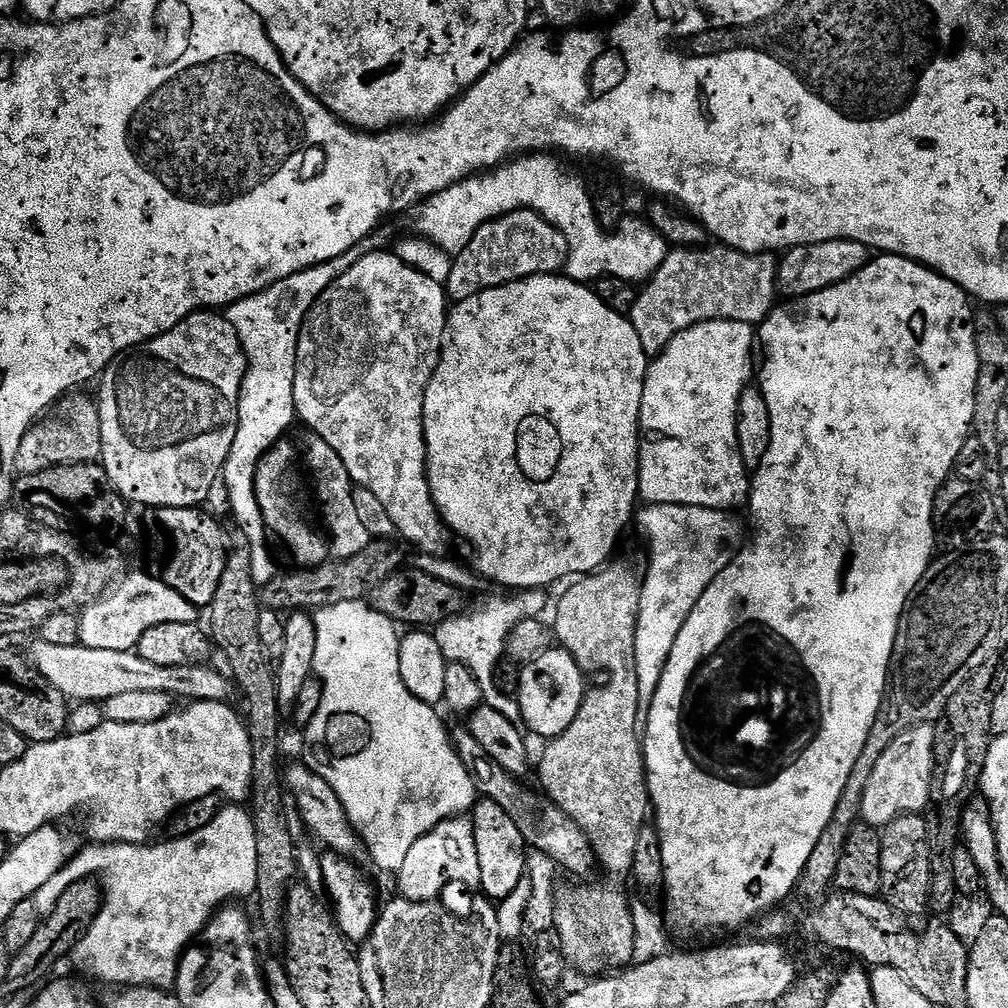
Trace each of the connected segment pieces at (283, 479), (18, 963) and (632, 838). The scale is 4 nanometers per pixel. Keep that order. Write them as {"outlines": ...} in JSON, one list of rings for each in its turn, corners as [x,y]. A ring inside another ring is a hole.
{"outlines":[[[[289,439],[280,440],[260,459],[255,476],[255,496],[269,535],[286,544],[289,554],[303,568],[314,568],[327,561],[330,550],[327,541],[321,538],[304,522],[296,504],[296,450]]],[[[95,879],[79,880],[74,886],[68,887],[62,894],[62,898],[58,899],[58,906],[52,908],[49,916],[41,919],[34,938],[30,938],[27,946],[22,946],[22,950],[14,953],[10,962],[7,991],[13,994],[43,985],[53,975],[52,967],[67,952],[69,955],[75,949],[76,943],[88,932],[88,928],[100,913],[101,903],[102,888]]],[[[617,562],[609,563],[607,566],[595,571],[589,572],[586,576],[581,576],[575,582],[569,583],[564,593],[560,596],[560,601],[556,604],[556,624],[554,623],[554,636],[558,641],[559,647],[566,649],[569,654],[574,658],[574,662],[578,662],[578,666],[583,670],[585,677],[592,678],[592,676],[597,676],[598,679],[604,680],[601,682],[597,688],[589,687],[587,691],[584,693],[584,701],[582,702],[582,706],[578,710],[578,718],[574,718],[574,722],[570,722],[570,726],[562,733],[562,735],[555,737],[551,741],[552,744],[548,749],[544,752],[544,757],[540,760],[540,784],[542,787],[543,795],[547,796],[549,800],[555,802],[558,807],[563,810],[566,814],[570,816],[578,824],[580,829],[584,831],[586,834],[586,838],[590,842],[590,846],[594,850],[594,854],[596,855],[596,863],[599,865],[601,869],[605,868],[606,871],[609,872],[612,876],[625,876],[627,877],[629,873],[631,873],[632,867],[634,866],[634,850],[638,847],[638,834],[643,830],[650,820],[650,801],[648,798],[648,777],[644,774],[644,749],[642,747],[642,736],[641,733],[636,732],[634,730],[634,721],[638,718],[638,666],[636,665],[636,619],[638,618],[638,614],[640,613],[640,585],[642,583],[641,577],[639,575],[635,576],[634,573],[631,572],[630,569],[627,568],[624,564],[616,564]]]]}

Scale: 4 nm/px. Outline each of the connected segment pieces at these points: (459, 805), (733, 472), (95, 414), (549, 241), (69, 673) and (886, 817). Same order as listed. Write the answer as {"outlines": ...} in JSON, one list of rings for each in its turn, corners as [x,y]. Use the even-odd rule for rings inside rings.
{"outlines":[[[[355,600],[354,602],[336,603],[332,608],[321,608],[314,616],[317,630],[317,649],[314,653],[313,673],[315,679],[319,680],[324,688],[322,694],[322,706],[318,706],[318,714],[303,729],[304,732],[304,756],[303,763],[308,765],[310,771],[318,774],[338,794],[342,806],[346,810],[348,820],[352,823],[352,828],[356,835],[360,837],[363,847],[368,848],[372,855],[372,860],[384,872],[395,874],[402,870],[402,862],[406,862],[406,854],[410,854],[410,846],[418,842],[434,826],[441,824],[443,820],[450,820],[453,816],[465,815],[475,807],[478,799],[476,787],[473,784],[471,772],[464,766],[452,745],[452,737],[449,729],[444,729],[444,724],[440,721],[437,709],[433,705],[422,702],[406,690],[406,682],[402,682],[402,674],[398,670],[398,650],[400,649],[400,632],[392,621],[385,615],[372,609],[367,601]],[[344,612],[360,612],[360,616],[344,616]]],[[[711,320],[690,326],[690,330],[682,330],[671,340],[663,352],[649,363],[648,373],[644,379],[642,390],[642,410],[640,411],[640,495],[645,505],[677,504],[678,506],[702,506],[710,510],[728,512],[739,506],[747,505],[750,491],[750,472],[742,462],[742,454],[738,450],[738,406],[740,395],[754,380],[754,364],[752,368],[752,348],[754,352],[754,328],[746,322],[733,320]]],[[[76,390],[63,397],[51,414],[45,415],[28,429],[28,433],[22,438],[22,446],[18,446],[18,454],[14,458],[17,477],[42,474],[42,470],[58,466],[94,464],[100,460],[102,454],[100,405],[93,397],[91,400],[82,393],[83,391]]],[[[531,210],[511,212],[486,222],[474,238],[470,238],[470,246],[455,253],[446,292],[453,301],[459,302],[482,294],[482,290],[506,286],[531,276],[551,276],[559,273],[567,263],[566,238],[547,218]]],[[[37,643],[35,667],[47,678],[53,686],[72,702],[97,701],[103,702],[114,698],[114,694],[135,694],[138,690],[154,690],[165,692],[168,696],[179,698],[186,702],[198,700],[222,700],[231,701],[234,696],[233,681],[222,678],[211,666],[195,664],[194,666],[154,666],[154,662],[146,662],[139,652],[123,652],[122,650],[94,650],[83,646],[50,646],[49,644]]],[[[919,724],[902,733],[878,758],[874,766],[874,774],[870,774],[870,782],[866,782],[860,815],[863,823],[871,824],[877,830],[883,830],[894,818],[923,813],[924,807],[932,800],[934,787],[934,738],[936,729],[932,724]]]]}

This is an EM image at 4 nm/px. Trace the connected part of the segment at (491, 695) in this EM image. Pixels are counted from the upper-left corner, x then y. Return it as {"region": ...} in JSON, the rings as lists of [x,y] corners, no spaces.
{"region":[[[520,590],[515,594],[504,594],[508,596],[492,596],[489,600],[482,601],[477,608],[469,607],[434,628],[438,646],[442,646],[442,654],[449,664],[468,667],[481,687],[483,703],[498,710],[498,714],[506,714],[506,718],[510,718],[510,722],[514,722],[514,726],[518,726],[522,733],[527,733],[528,727],[522,718],[519,699],[502,694],[495,688],[495,668],[505,659],[510,630],[514,630],[514,626],[518,626],[518,622],[523,620],[543,617],[544,607],[548,604],[548,594],[544,590]]]}

